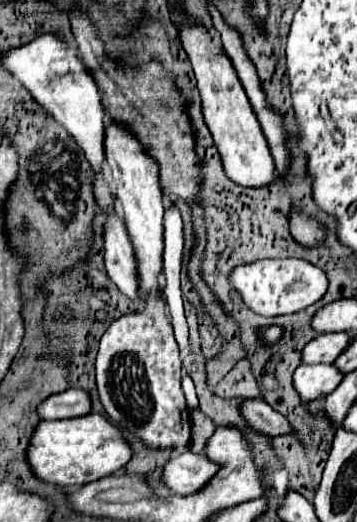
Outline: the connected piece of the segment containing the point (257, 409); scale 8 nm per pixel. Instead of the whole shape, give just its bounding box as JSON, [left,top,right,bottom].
[243,398,293,436]

